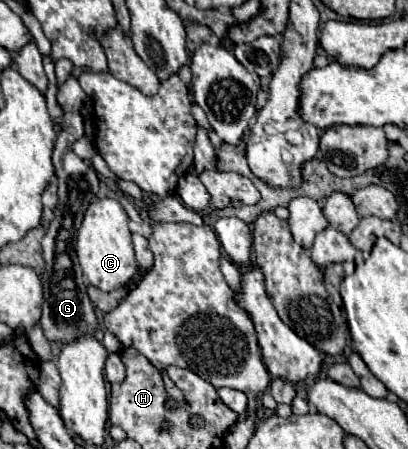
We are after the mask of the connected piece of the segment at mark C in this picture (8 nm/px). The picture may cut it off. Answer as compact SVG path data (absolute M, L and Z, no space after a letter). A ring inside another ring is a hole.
M102 198L88 206L82 220L82 228L78 232L76 254L86 280L104 292L126 286L126 282L138 272L132 248L132 234L128 230L128 216L120 202L112 198Z

